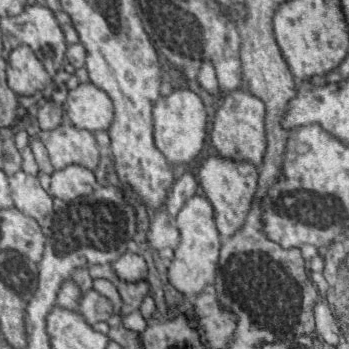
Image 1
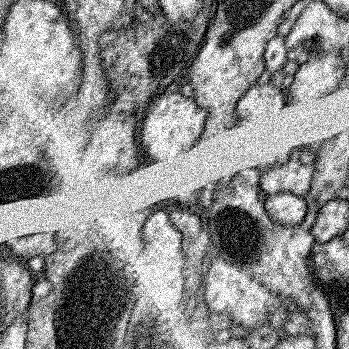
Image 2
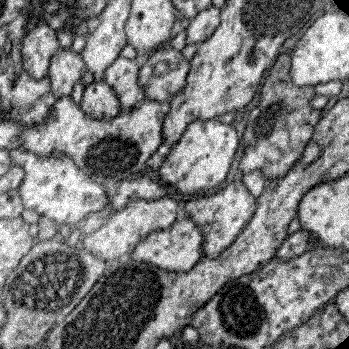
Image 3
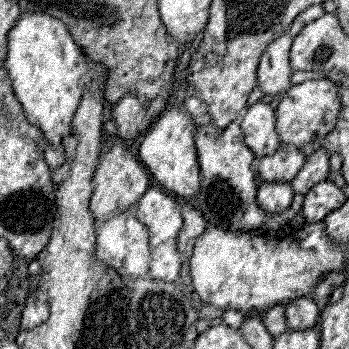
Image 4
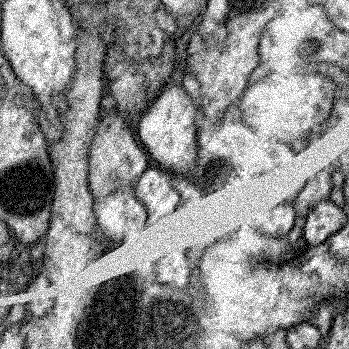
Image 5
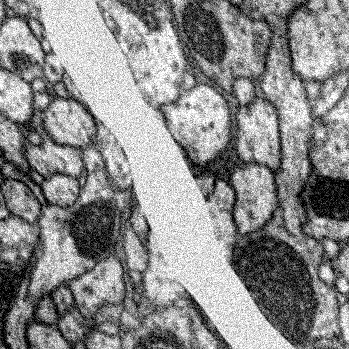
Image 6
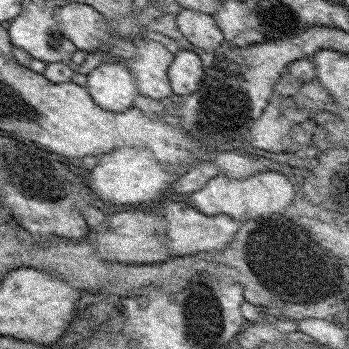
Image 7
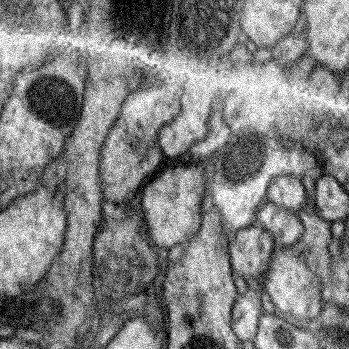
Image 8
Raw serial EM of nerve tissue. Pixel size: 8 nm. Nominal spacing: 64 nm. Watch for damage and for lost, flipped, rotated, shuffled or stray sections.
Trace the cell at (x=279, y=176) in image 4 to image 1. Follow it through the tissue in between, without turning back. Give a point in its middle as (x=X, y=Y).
(x=67, y=145)

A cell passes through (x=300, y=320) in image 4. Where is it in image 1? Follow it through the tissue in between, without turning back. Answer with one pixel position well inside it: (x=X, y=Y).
(x=69, y=296)

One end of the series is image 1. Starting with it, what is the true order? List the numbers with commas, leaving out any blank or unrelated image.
1, 7, 6, 2, 3, 8, 5, 4

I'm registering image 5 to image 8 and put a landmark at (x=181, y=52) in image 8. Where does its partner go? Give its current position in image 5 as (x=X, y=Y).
(x=160, y=301)

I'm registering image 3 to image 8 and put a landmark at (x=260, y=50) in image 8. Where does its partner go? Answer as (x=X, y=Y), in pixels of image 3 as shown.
(x=27, y=222)

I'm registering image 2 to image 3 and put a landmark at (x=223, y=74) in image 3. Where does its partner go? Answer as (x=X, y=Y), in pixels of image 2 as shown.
(x=225, y=72)

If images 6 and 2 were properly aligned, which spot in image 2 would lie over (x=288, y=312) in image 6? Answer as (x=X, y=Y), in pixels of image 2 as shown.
(x=76, y=319)

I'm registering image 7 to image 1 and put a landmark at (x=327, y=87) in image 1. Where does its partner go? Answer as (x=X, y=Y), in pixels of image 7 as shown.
(x=82, y=324)

